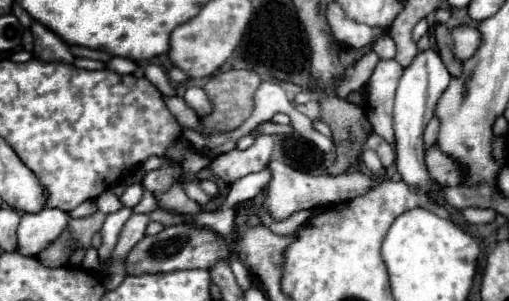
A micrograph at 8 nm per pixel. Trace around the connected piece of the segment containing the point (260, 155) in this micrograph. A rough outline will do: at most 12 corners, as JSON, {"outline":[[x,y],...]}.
{"outline":[[276,137],[220,153],[208,169],[226,183],[268,167]]}

